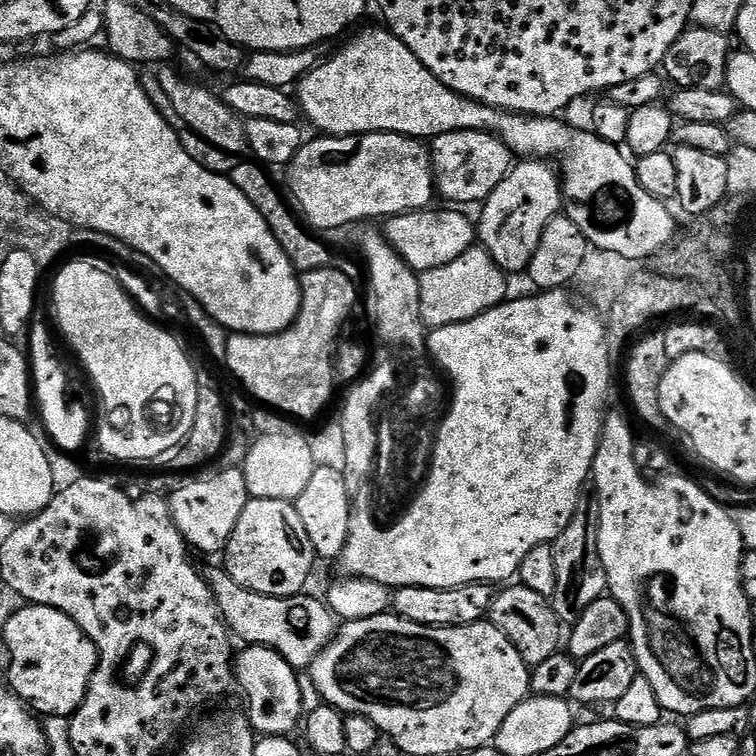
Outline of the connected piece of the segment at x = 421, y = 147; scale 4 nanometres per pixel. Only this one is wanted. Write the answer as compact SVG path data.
M368 132L365 136L320 134L315 138L317 140L309 139L301 146L286 168L288 184L292 187L291 199L313 229L321 228L316 229L321 233L332 232L355 220L376 220L379 216L387 218L403 212L419 212L431 205L428 203L434 197L432 161L429 149L421 141L411 136L399 136L396 132Z

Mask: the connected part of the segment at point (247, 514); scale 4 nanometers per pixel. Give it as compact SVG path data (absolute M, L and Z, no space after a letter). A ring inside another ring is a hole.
M249 499L242 518L238 518L238 526L234 526L234 534L230 534L222 559L223 567L238 586L267 596L301 595L307 589L304 587L312 576L312 567L318 563L295 503L286 500Z

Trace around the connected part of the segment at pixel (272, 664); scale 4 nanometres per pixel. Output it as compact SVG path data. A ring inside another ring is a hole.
M250 644L241 649L234 660L234 680L244 691L244 700L248 703L246 715L252 731L260 736L288 736L295 728L297 731L300 707L304 704L297 669L292 668L282 654L266 646Z

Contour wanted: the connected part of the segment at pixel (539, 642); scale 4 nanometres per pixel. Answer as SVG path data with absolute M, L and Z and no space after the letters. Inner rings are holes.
M519 582L501 588L504 589L501 592L499 589L492 597L492 606L488 610L487 619L494 626L498 626L498 630L502 630L506 638L510 638L514 650L522 654L524 661L529 666L534 666L538 662L546 662L550 654L561 651L562 625L552 609L549 597L534 594L534 590ZM512 586L513 588L508 588Z

